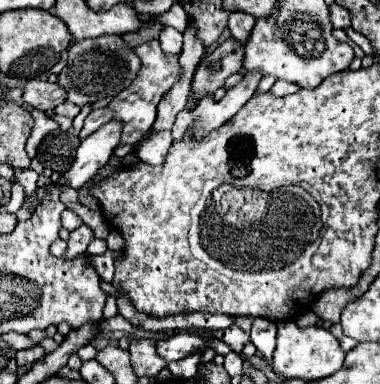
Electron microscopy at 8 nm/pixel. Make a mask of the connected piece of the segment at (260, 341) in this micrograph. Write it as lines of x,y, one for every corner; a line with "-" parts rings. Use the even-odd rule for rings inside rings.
254,318
250,340
258,348
258,352
264,356
264,360
270,362
274,346
276,346
276,324
268,322
266,318

